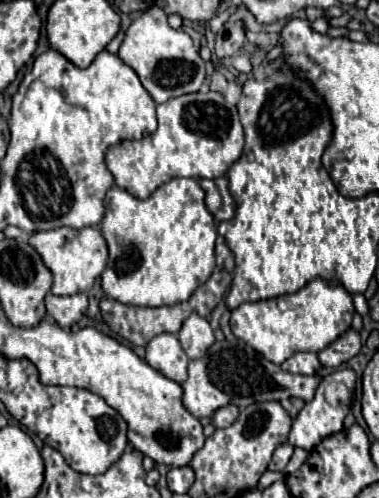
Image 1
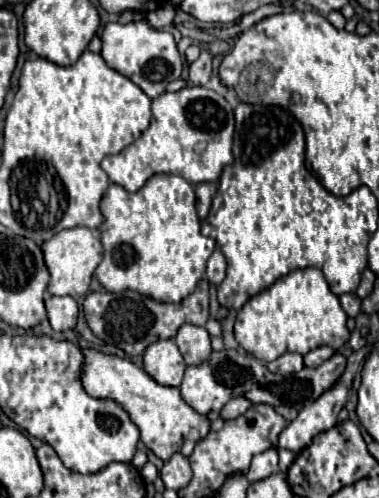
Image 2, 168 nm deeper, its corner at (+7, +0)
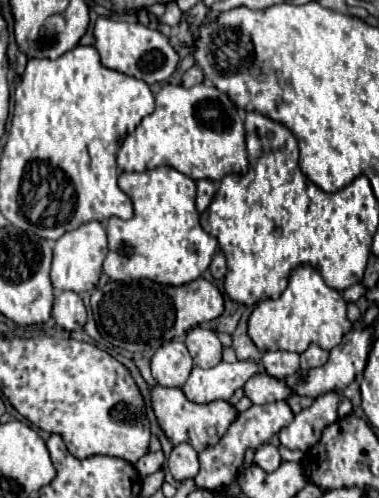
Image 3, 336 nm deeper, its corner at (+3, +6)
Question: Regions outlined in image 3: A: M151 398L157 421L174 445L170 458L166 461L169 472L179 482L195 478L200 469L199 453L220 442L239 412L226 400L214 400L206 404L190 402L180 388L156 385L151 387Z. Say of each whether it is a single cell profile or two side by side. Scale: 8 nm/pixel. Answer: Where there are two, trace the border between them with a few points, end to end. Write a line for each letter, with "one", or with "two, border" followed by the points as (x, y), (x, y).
A: two, border (174, 446), (177, 443), (186, 442), (198, 453)

